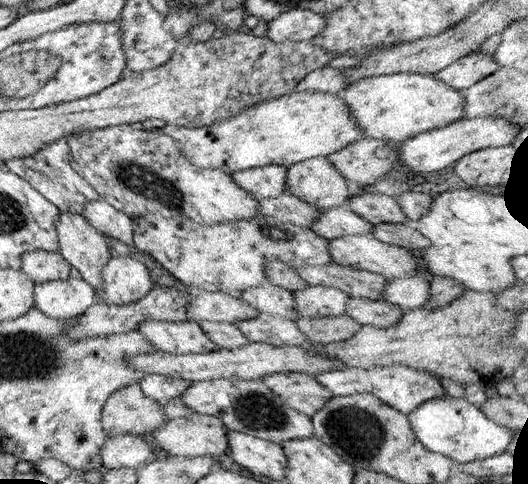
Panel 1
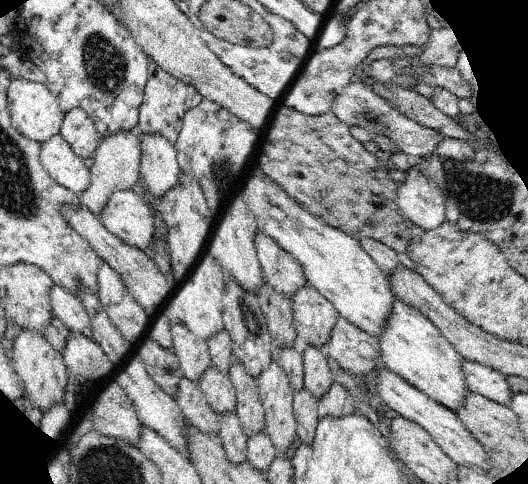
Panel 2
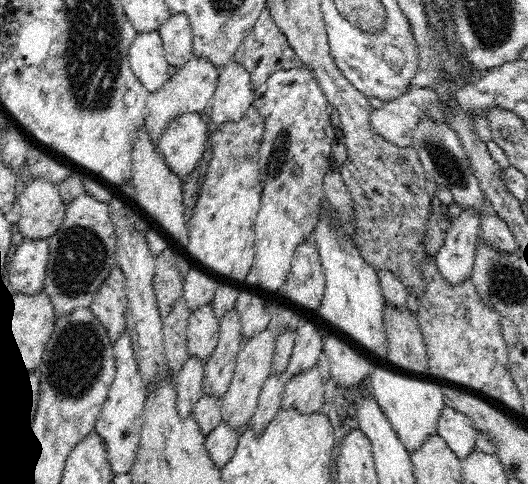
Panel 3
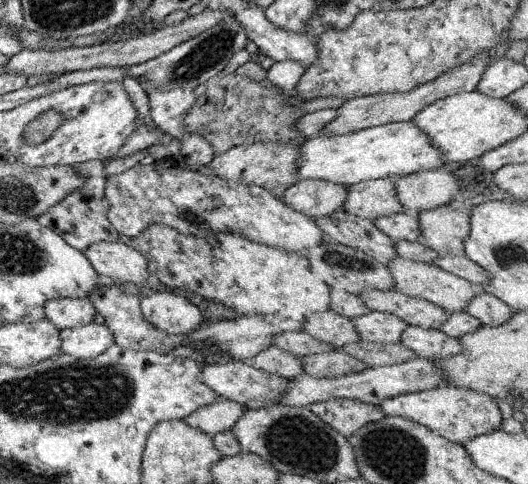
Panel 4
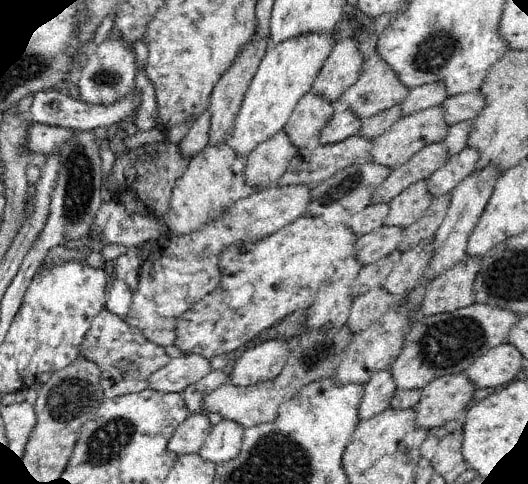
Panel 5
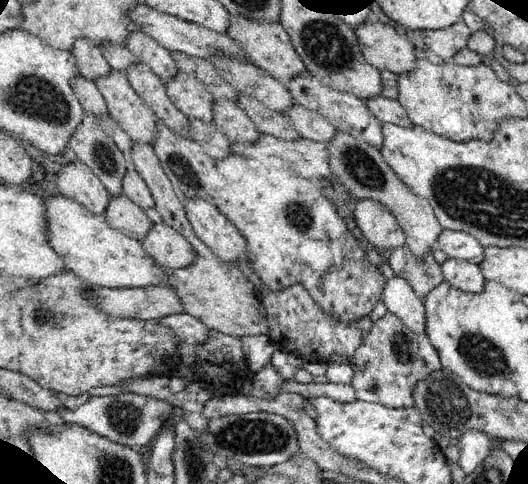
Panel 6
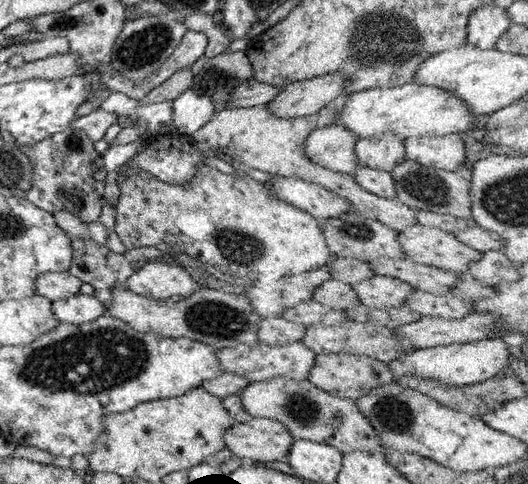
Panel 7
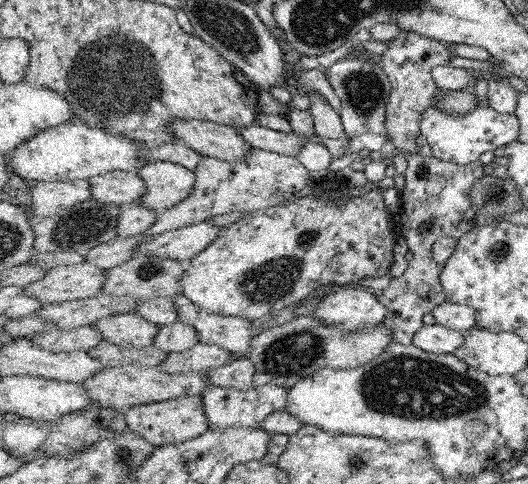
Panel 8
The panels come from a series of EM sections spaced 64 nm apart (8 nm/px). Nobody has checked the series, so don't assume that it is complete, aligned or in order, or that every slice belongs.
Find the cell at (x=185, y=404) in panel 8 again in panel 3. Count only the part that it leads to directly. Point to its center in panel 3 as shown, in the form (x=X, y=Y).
(x=109, y=306)

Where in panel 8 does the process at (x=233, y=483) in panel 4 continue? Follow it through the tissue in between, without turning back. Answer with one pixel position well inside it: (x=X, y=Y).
(x=250, y=483)

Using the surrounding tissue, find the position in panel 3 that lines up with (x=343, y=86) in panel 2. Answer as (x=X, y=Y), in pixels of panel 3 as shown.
(x=443, y=130)

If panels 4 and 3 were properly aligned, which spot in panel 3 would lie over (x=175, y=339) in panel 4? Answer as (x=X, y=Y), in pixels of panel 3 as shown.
(x=157, y=157)

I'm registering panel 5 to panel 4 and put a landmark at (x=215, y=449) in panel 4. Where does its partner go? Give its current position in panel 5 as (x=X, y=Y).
(x=399, y=417)

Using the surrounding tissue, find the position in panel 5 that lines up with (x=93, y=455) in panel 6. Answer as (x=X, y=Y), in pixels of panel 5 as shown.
(x=72, y=44)

